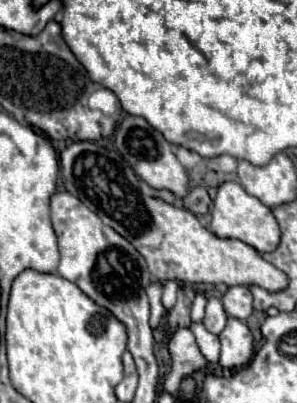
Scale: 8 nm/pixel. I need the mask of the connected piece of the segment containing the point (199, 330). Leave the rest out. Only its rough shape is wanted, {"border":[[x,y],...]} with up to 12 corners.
{"border":[[191,324],[191,332],[209,362],[219,362],[219,338],[203,324]]}

